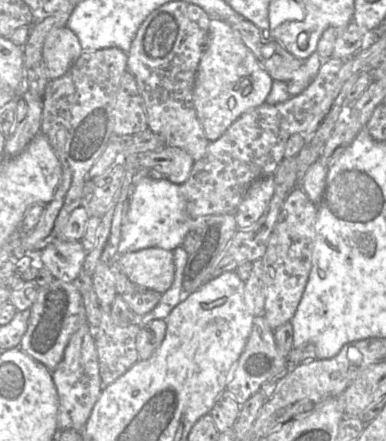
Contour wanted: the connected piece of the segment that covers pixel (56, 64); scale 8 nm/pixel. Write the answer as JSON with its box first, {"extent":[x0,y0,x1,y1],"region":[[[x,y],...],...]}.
{"extent":[42,27,82,79],"region":[[[68,27],[52,30],[47,35],[42,50],[48,79],[63,76],[82,52],[77,36]]]}

